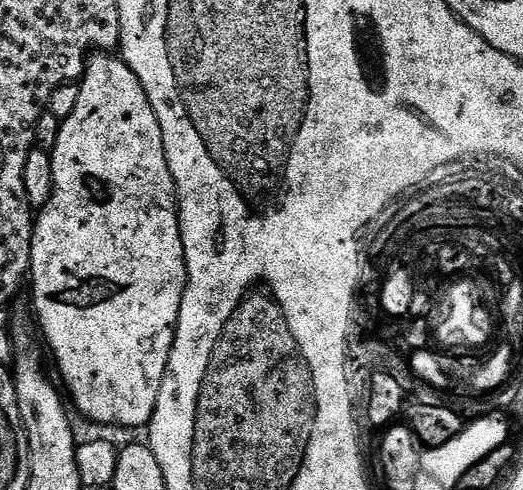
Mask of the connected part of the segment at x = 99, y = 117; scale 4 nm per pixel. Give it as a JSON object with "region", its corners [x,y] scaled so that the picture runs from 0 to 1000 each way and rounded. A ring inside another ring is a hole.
{"region":[[[184,108],[184,110],[178,110],[178,112],[176,112],[176,114],[174,114],[174,118],[170,118],[170,120],[168,120],[168,122],[166,122],[166,129],[164,129],[164,135],[163,135],[163,139],[161,139],[161,151],[159,151],[159,155],[157,155],[157,159],[155,159],[155,161],[153,161],[153,163],[151,163],[151,169],[149,169],[149,176],[151,176],[151,182],[153,182],[153,188],[151,188],[151,190],[149,190],[149,214],[141,214],[141,231],[134,231],[134,239],[126,239],[126,241],[124,241],[124,243],[122,243],[122,245],[119,245],[119,249],[117,249],[117,253],[115,253],[115,269],[113,269],[113,271],[111,271],[111,288],[109,288],[109,290],[107,290],[107,294],[105,294],[105,296],[103,296],[103,304],[101,304],[101,306],[99,306],[99,308],[98,308],[98,312],[96,312],[96,314],[98,314],[98,318],[99,318],[99,400],[98,400],[98,402],[96,402],[96,404],[94,404],[94,406],[92,406],[92,414],[90,414],[90,416],[88,416],[88,418],[86,418],[86,422],[78,422],[78,424],[75,424],[75,431],[73,431],[73,437],[71,437],[71,439],[69,439],[69,441],[67,441],[67,447],[65,447],[65,461],[63,461],[63,467],[61,467],[61,543],[59,543],[59,547],[57,547],[57,578],[59,578],[59,569],[61,569],[61,618],[63,618],[63,622],[65,622],[65,624],[69,624],[69,651],[71,651],[71,655],[73,655],[73,657],[76,657],[76,667],[78,667],[78,671],[80,671],[80,673],[84,673],[84,692],[86,692],[86,696],[88,696],[88,698],[92,698],[92,708],[94,708],[94,712],[96,712],[96,714],[99,714],[99,724],[101,724],[101,729],[103,729],[103,731],[107,731],[107,749],[109,749],[109,753],[111,753],[111,755],[115,755],[115,773],[117,773],[117,776],[115,776],[115,773],[113,773],[113,780],[115,780],[115,782],[117,782],[117,784],[120,784],[120,782],[119,782],[119,780],[122,780],[122,782],[124,782],[124,786],[126,786],[126,788],[130,788],[130,802],[128,802],[128,794],[126,794],[126,806],[128,806],[128,812],[130,812],[130,814],[132,814],[132,816],[134,816],[134,822],[136,822],[136,814],[134,814],[134,812],[138,812],[138,822],[140,822],[140,827],[141,827],[141,829],[145,829],[145,831],[147,831],[147,835],[149,835],[149,837],[153,837],[153,839],[155,839],[155,843],[157,843],[157,845],[161,845],[161,847],[163,847],[163,851],[164,851],[164,853],[168,853],[168,855],[170,855],[170,859],[172,859],[172,861],[176,861],[176,863],[201,863],[201,867],[203,867],[203,869],[207,869],[207,871],[214,871],[214,869],[218,869],[218,867],[220,867],[220,863],[224,863],[224,867],[226,867],[226,869],[229,869],[229,871],[268,871],[268,876],[275,876],[275,873],[281,873],[281,867],[283,867],[283,863],[285,863],[285,859],[287,859],[287,857],[291,857],[291,845],[293,845],[293,843],[294,843],[294,835],[296,835],[296,833],[298,833],[298,820],[300,820],[300,818],[302,818],[302,802],[304,802],[304,800],[306,800],[306,788],[308,788],[308,786],[310,786],[310,778],[312,778],[312,776],[314,776],[314,763],[315,763],[315,761],[317,761],[317,753],[319,753],[319,751],[321,751],[321,737],[323,737],[323,733],[325,733],[325,712],[327,712],[327,710],[329,710],[329,696],[331,696],[331,692],[333,692],[333,688],[335,688],[335,686],[337,686],[337,655],[338,655],[338,651],[340,651],[340,639],[342,639],[342,637],[344,637],[344,622],[346,622],[346,602],[348,602],[348,598],[350,598],[350,596],[352,596],[352,576],[354,576],[354,571],[356,571],[356,569],[358,569],[358,561],[356,561],[356,557],[354,557],[354,541],[352,541],[352,510],[350,510],[350,508],[348,508],[348,484],[346,484],[346,482],[344,482],[344,445],[342,445],[342,441],[340,441],[340,424],[338,424],[338,420],[337,420],[337,402],[335,402],[335,396],[333,396],[333,376],[331,376],[331,369],[329,369],[329,355],[327,355],[327,353],[325,353],[325,345],[323,345],[323,343],[321,343],[321,331],[319,331],[319,329],[317,329],[317,320],[315,320],[315,318],[314,318],[314,290],[312,290],[312,288],[310,288],[310,263],[308,263],[308,261],[306,261],[306,257],[304,257],[304,255],[302,255],[302,239],[300,239],[300,237],[298,237],[298,233],[296,233],[296,231],[294,231],[294,222],[293,222],[293,220],[291,220],[291,216],[289,216],[289,214],[287,214],[287,206],[285,206],[285,204],[283,204],[283,200],[281,200],[281,198],[279,198],[279,190],[277,190],[277,188],[275,188],[275,184],[273,184],[273,182],[272,182],[272,173],[270,173],[270,171],[268,171],[268,167],[266,167],[266,165],[264,165],[264,161],[262,161],[262,159],[260,159],[260,157],[256,157],[256,153],[254,153],[254,149],[252,149],[252,143],[250,143],[250,141],[249,141],[249,139],[245,139],[245,137],[243,137],[243,133],[239,133],[239,129],[237,129],[237,124],[235,124],[235,118],[229,118],[229,116],[224,116],[224,114],[222,114],[222,112],[220,112],[220,110],[214,110],[214,108]]]}

